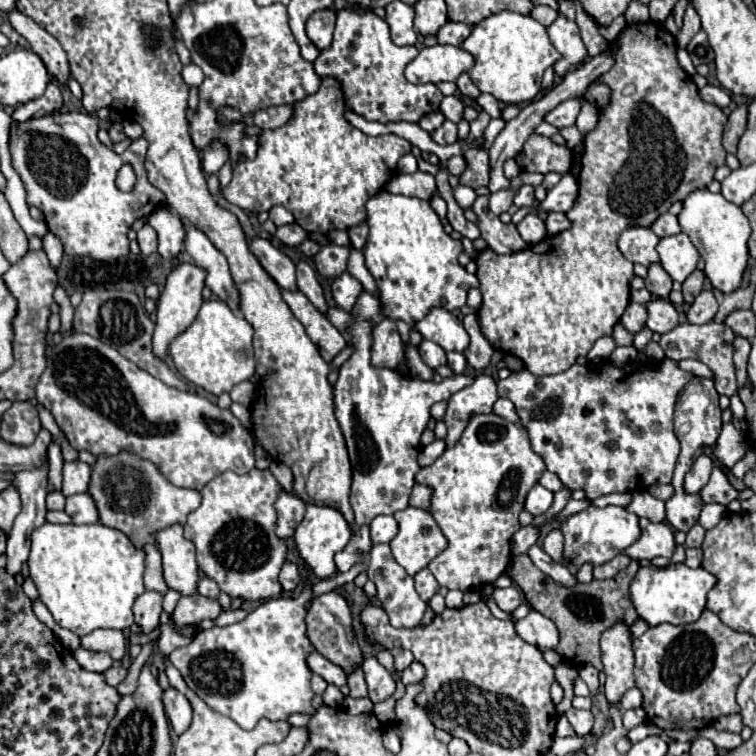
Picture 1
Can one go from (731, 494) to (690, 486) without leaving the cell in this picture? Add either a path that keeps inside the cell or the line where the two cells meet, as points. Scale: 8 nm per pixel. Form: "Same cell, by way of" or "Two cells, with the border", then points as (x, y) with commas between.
Two cells, with the border (699, 493), (701, 488), (709, 481), (716, 463)

